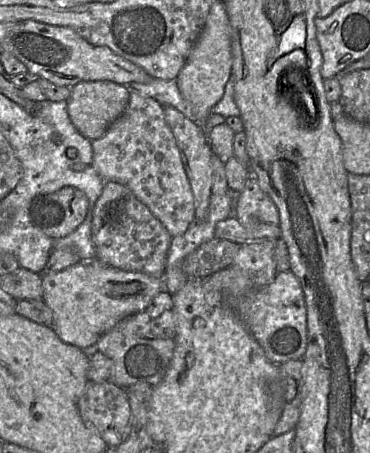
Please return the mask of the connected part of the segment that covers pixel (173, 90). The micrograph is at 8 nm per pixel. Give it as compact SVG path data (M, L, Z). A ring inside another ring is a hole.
M152 79L148 83L132 83L128 86L130 92L138 92L140 95L155 99L163 107L171 106L190 120L194 121L192 105L181 94L177 82L173 80Z

